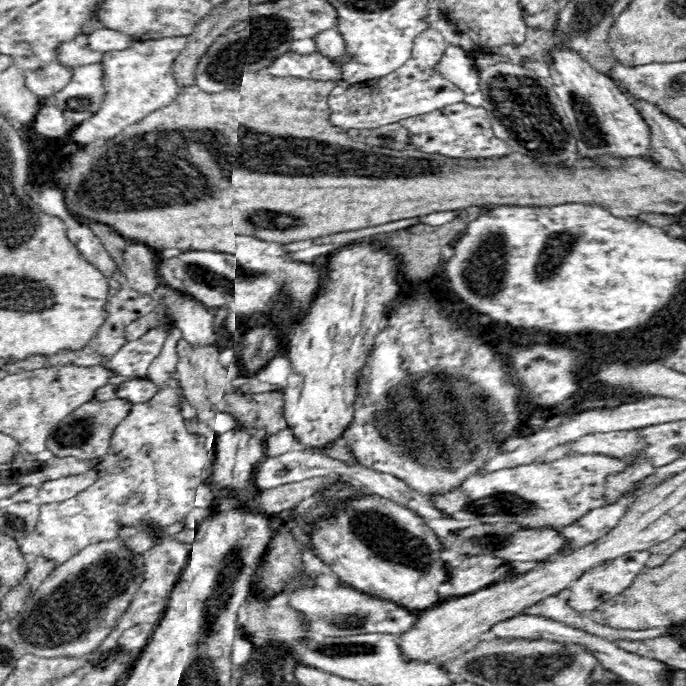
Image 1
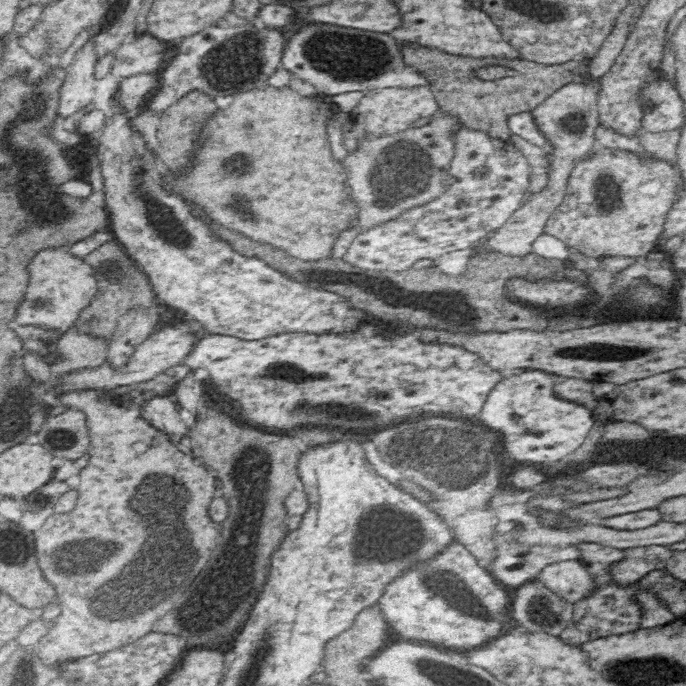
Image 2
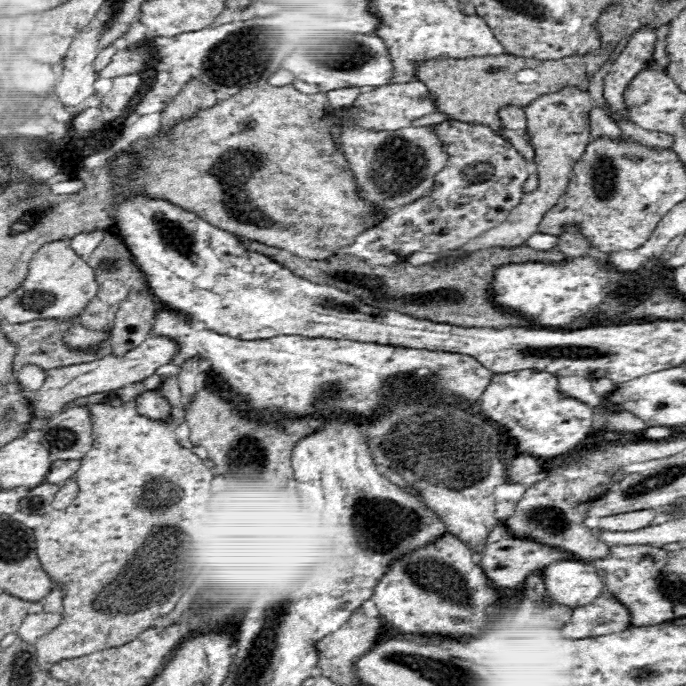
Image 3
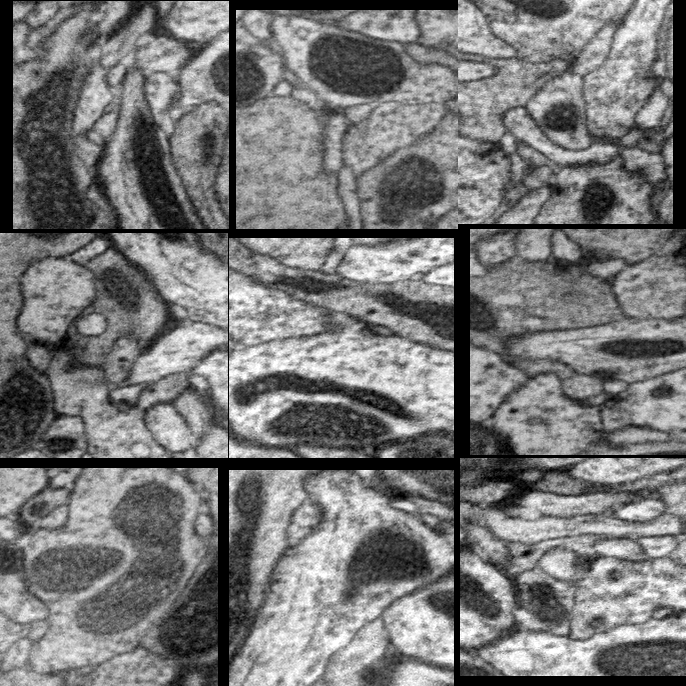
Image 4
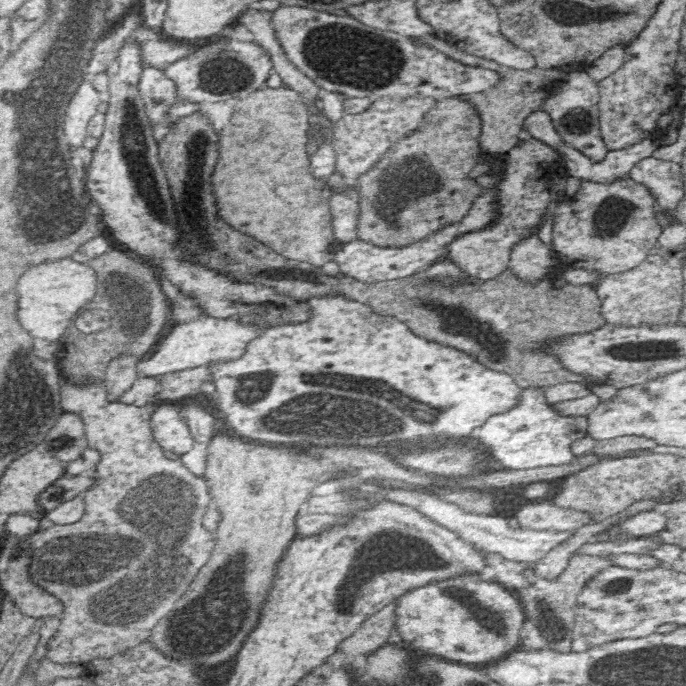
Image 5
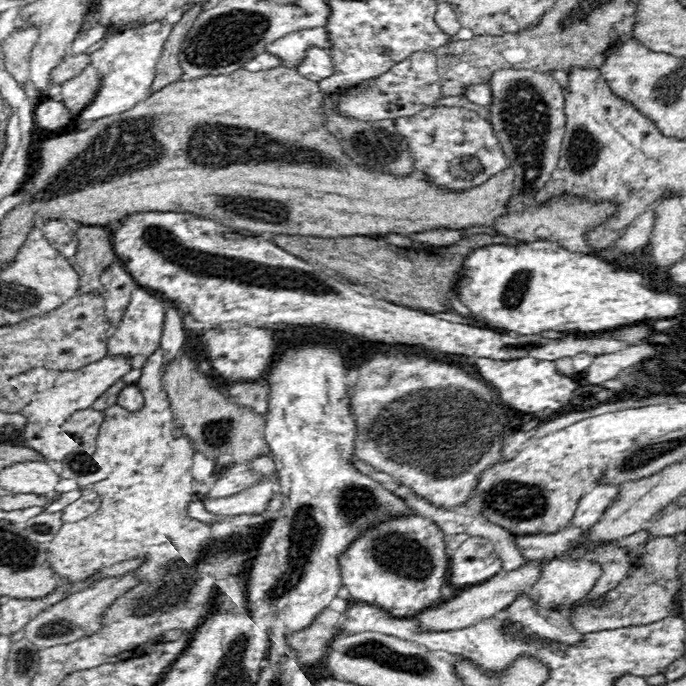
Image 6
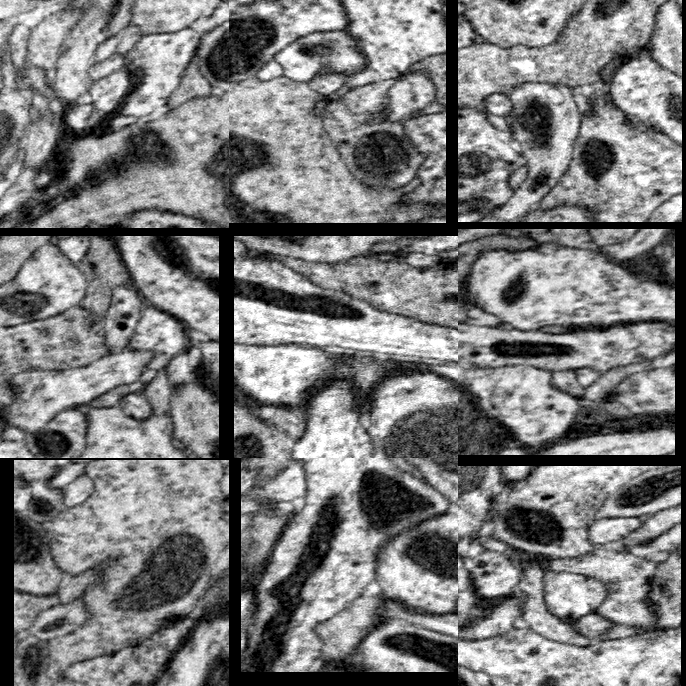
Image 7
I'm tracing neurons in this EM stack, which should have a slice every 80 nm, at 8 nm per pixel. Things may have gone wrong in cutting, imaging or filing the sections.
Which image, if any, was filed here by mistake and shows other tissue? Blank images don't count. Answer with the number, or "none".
none

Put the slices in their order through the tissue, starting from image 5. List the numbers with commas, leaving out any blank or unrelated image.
5, 4, 2, 3, 7, 6, 1

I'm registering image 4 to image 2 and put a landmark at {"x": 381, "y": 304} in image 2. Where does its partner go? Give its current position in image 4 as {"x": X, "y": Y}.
{"x": 378, "y": 312}

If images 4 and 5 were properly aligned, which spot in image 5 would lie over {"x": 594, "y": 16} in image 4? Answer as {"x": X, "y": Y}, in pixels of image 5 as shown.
{"x": 607, "y": 21}

